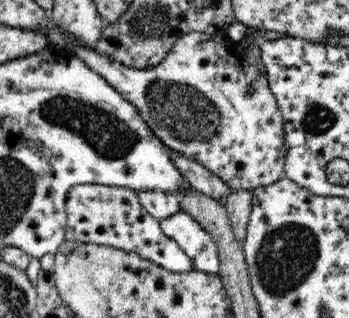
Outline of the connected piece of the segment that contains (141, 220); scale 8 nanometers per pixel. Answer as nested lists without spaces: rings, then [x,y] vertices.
[[[93,183],[74,185],[67,191],[65,206],[68,213],[65,241],[115,247],[151,261],[170,273],[190,273],[194,270],[190,256],[178,242],[164,234],[160,222],[140,203],[137,191]]]

